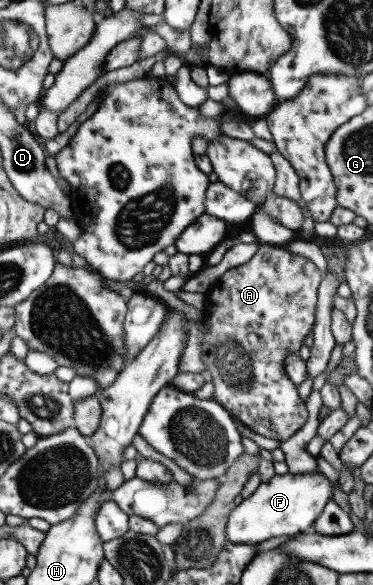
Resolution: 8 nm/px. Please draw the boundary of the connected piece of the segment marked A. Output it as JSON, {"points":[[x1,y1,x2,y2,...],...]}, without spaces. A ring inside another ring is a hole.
{"points":[[258,243,255,254,244,264,230,268,221,275,216,282,209,282,208,288,198,304,203,304,202,320,205,320,208,331,205,333,200,347,200,359,202,359,206,372,210,372,210,380,214,386,214,393,211,397,217,404,220,404,230,416,234,417,242,425,252,430,256,434,261,434,264,438,272,438,272,440,283,441,292,436,305,422,307,412,305,410,304,401,297,394,297,386,286,376,284,370,284,357,286,353,296,353,303,344,304,338,311,333,314,327,314,313,316,307,316,292,320,285,321,273,315,268,312,262,308,261,298,254,288,252,283,246,264,245]]}

